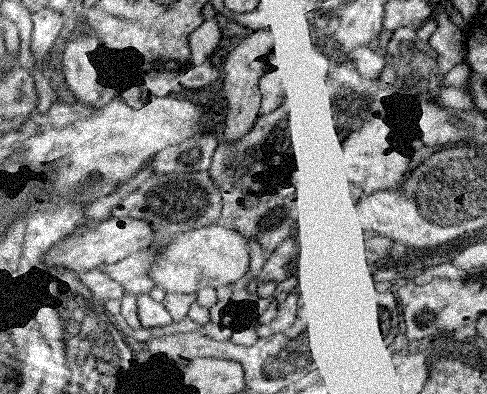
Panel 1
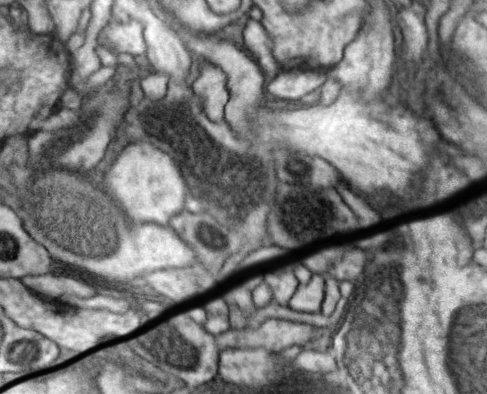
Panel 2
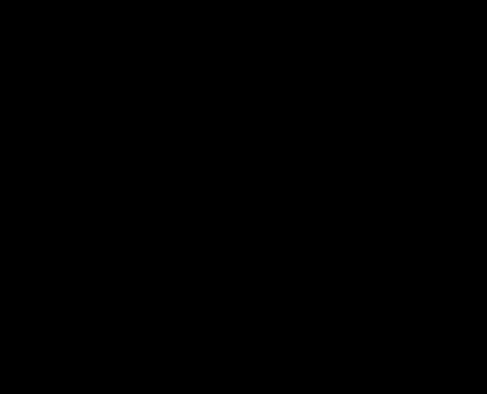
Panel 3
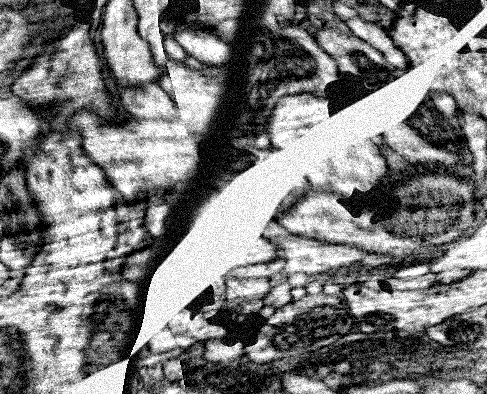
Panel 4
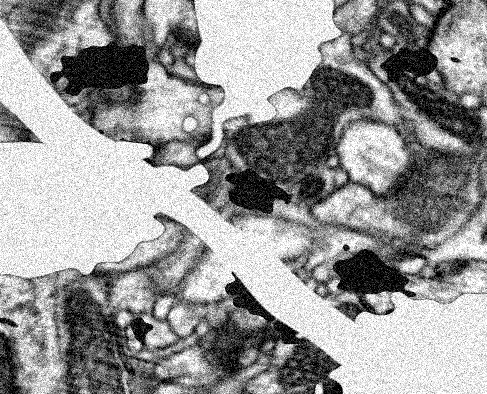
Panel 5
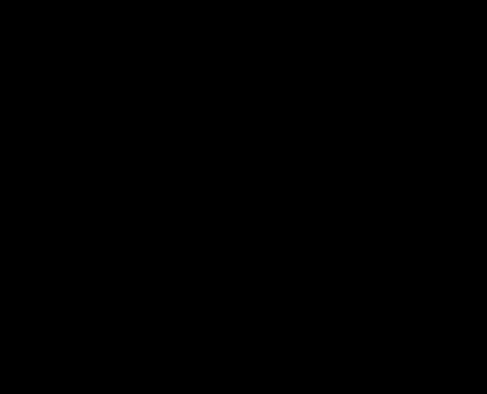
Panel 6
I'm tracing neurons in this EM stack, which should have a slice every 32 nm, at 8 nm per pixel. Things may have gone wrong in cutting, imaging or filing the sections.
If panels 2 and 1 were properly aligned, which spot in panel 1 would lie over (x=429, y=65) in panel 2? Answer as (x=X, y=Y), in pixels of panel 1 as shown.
(x=28, y=68)

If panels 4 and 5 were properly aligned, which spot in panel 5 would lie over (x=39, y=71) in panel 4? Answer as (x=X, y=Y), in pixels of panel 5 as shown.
(x=54, y=43)

